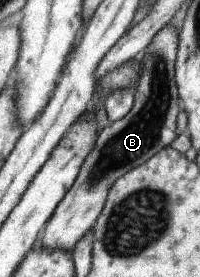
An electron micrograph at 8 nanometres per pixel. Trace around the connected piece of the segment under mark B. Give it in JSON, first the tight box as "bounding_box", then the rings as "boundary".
{"bounding_box":[37,23,180,251],"boundary":[[[172,23],[164,24],[142,51],[141,72],[133,89],[130,111],[113,121],[97,134],[90,153],[45,223],[37,241],[40,248],[64,248],[73,251],[73,245],[83,233],[92,231],[104,205],[109,187],[118,176],[144,163],[155,151],[169,146],[174,138],[176,115],[180,110],[175,88],[175,51],[179,31]]]}

